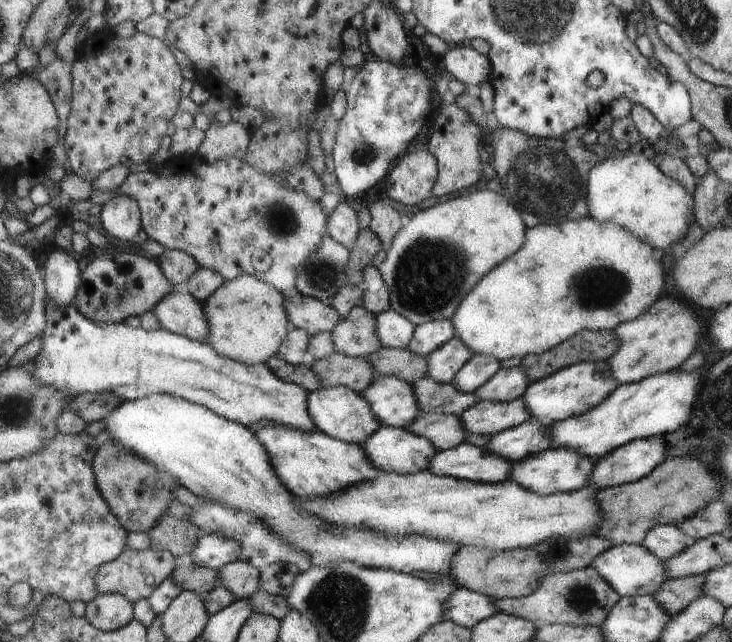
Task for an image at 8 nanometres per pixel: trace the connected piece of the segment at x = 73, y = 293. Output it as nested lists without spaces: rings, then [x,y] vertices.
[[[65,249],[54,252],[46,262],[46,284],[50,298],[58,306],[70,306],[79,295],[82,284],[82,266],[73,254]]]

